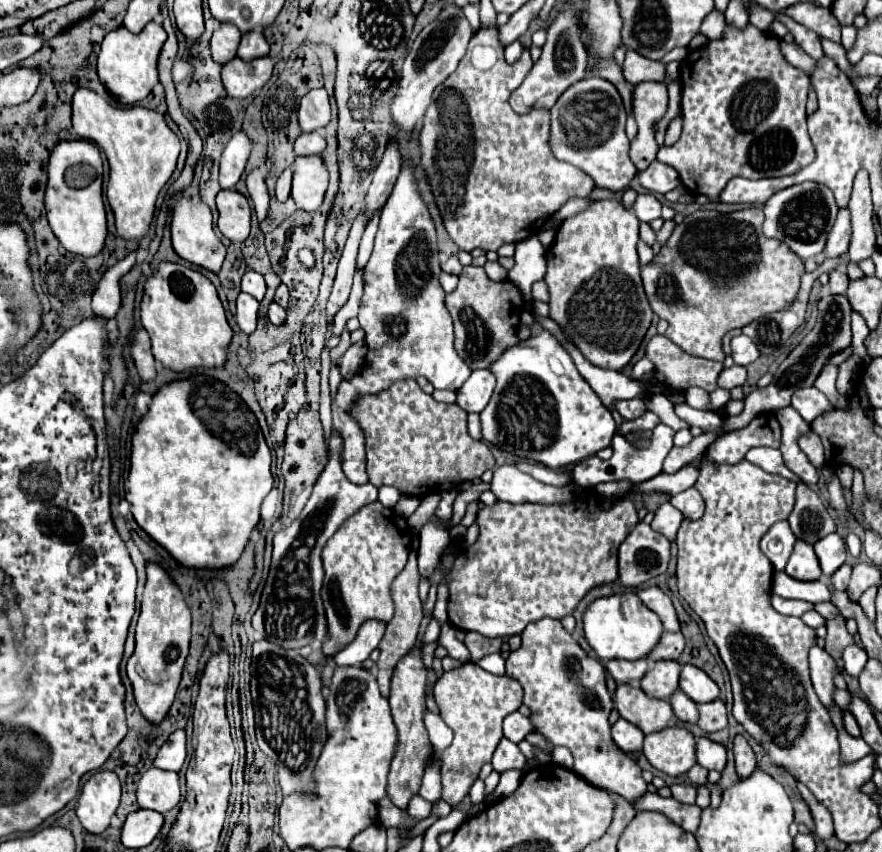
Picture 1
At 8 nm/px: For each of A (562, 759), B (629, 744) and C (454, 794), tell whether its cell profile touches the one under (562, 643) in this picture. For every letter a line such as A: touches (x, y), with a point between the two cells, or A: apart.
A: touches (570, 751)
B: touches (617, 744)
C: touches (519, 684)

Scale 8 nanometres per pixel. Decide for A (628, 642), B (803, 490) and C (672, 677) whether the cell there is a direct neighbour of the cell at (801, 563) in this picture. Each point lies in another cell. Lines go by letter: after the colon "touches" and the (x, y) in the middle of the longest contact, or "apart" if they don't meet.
A: apart
B: touches (804, 541)
C: apart

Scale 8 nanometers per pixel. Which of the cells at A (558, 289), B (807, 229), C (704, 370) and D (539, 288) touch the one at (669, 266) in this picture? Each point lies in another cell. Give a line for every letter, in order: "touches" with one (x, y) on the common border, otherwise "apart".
A: touches (644, 290)
B: touches (778, 238)
C: touches (688, 352)
D: apart

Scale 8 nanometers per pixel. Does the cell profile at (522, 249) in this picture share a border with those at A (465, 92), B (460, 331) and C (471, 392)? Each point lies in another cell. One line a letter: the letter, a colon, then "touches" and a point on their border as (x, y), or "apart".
A: touches (524, 238)
B: touches (519, 289)
C: apart

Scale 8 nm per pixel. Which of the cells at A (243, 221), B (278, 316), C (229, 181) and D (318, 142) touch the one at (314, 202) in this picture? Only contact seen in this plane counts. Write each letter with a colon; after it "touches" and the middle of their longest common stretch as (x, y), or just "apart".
A: apart
B: apart
C: apart
D: touches (308, 155)

